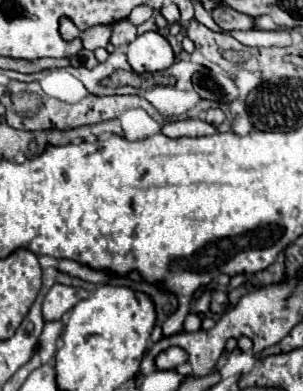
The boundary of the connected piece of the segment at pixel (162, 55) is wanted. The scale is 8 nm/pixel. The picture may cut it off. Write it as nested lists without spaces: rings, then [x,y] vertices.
[[[146,32],[128,44],[128,64],[134,72],[160,72],[174,64],[174,52],[158,32]]]

